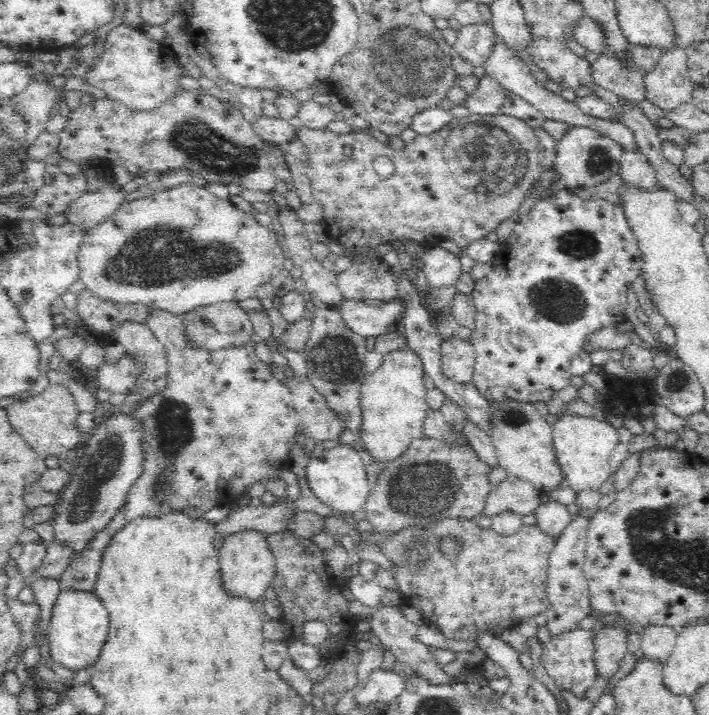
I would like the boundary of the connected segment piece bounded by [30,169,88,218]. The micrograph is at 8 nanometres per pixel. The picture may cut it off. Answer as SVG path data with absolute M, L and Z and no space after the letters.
M83 169L72 176L60 171L53 175L53 181L50 184L45 184L36 192L30 206L46 214L48 218L55 214L64 214L69 204L86 193L86 190L88 188Z

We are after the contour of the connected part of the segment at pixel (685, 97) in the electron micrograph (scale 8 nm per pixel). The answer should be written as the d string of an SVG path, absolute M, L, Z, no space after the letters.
M682 47L664 52L658 64L645 76L645 101L663 111L693 102L693 90L686 51Z

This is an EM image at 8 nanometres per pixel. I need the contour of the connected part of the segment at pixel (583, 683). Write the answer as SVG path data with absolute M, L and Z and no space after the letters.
M578 628L570 632L552 636L542 644L543 649L540 656L541 665L546 672L554 678L556 686L560 689L572 692L576 697L581 698L584 690L588 690L596 678L596 665L594 665L594 630Z

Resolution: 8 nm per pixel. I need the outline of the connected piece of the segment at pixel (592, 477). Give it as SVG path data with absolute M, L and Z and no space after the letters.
M562 414L553 425L554 448L557 461L569 485L576 493L581 490L600 488L610 474L610 454L620 443L619 430L608 422L600 422L594 417L584 418L574 414Z

